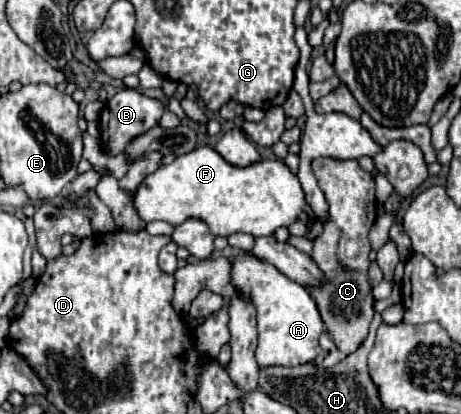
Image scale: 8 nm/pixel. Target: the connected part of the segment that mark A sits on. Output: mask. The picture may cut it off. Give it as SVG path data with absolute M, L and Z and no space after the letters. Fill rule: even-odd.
M239 253L231 259L231 285L239 293L241 299L247 299L257 309L257 331L259 331L259 345L255 351L259 367L297 367L303 363L315 361L315 357L321 353L319 347L319 335L323 333L323 319L315 305L313 295L299 283L287 279L279 269L273 265L259 261L251 253Z

